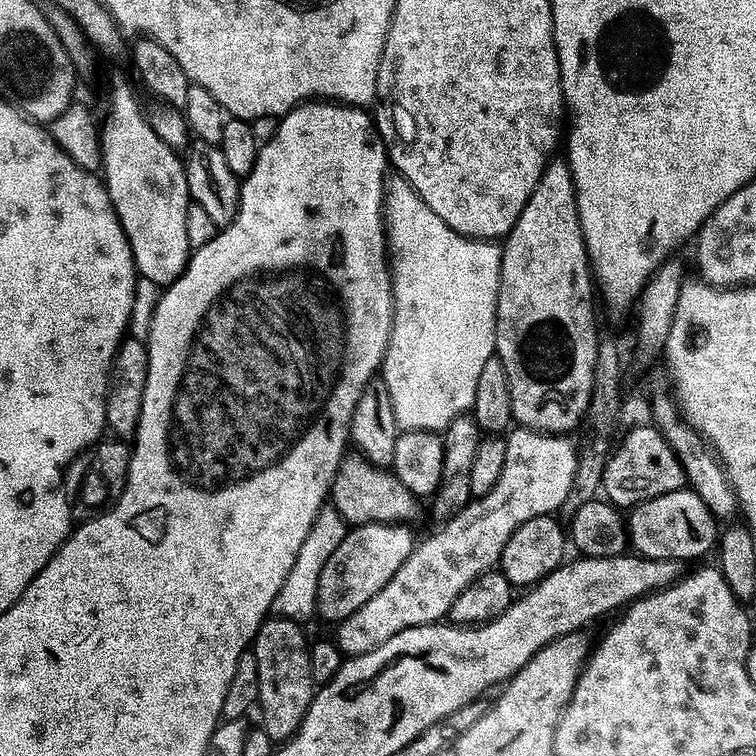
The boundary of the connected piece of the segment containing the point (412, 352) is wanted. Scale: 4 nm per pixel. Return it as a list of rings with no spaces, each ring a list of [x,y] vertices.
[[[403,178],[389,179],[384,193],[384,231],[388,237],[388,262],[392,270],[392,329],[390,342],[386,346],[382,379],[390,394],[390,406],[394,406],[396,425],[405,432],[443,433],[444,429],[454,422],[454,418],[465,415],[474,402],[474,390],[478,390],[478,374],[482,374],[482,366],[496,351],[496,303],[500,289],[500,253],[499,243],[490,240],[473,240],[455,232],[422,198],[409,186]]]

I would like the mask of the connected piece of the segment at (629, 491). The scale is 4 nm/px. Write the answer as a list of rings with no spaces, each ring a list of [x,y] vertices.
[[[651,423],[641,428],[632,428],[615,445],[614,451],[606,462],[602,492],[611,503],[628,510],[650,498],[670,494],[685,487],[686,477],[676,451],[666,442],[659,428]]]

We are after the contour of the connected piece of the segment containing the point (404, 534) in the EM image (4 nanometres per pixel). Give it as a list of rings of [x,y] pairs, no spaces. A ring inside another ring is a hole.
[[[407,523],[357,524],[349,527],[347,534],[342,538],[342,543],[334,554],[330,554],[326,566],[322,566],[322,574],[318,577],[318,598],[316,611],[322,617],[339,622],[345,620],[358,606],[370,602],[394,574],[398,574],[398,566],[410,558],[414,547],[412,532]]]

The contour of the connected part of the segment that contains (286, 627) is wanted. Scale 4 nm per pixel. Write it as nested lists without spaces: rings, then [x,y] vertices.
[[[275,614],[269,615],[264,623],[256,631],[256,638],[250,645],[250,650],[254,654],[254,662],[258,662],[258,713],[260,712],[259,723],[264,732],[270,734],[273,742],[283,742],[298,730],[306,710],[310,706],[314,695],[314,681],[310,674],[310,640],[304,637],[304,632],[299,623],[295,620],[288,620],[284,616]]]

